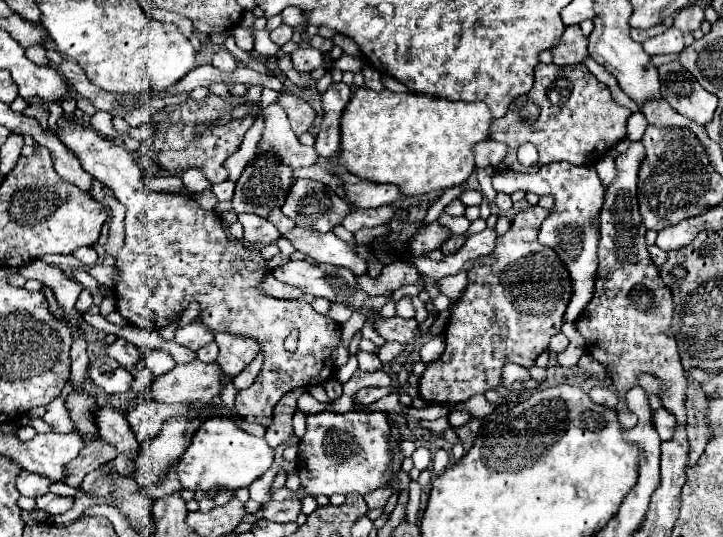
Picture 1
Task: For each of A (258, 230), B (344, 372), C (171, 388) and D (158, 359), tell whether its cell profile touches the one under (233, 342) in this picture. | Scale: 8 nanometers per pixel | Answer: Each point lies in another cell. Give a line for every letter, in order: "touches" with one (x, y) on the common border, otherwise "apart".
A: apart
B: apart
C: touches (219, 368)
D: apart

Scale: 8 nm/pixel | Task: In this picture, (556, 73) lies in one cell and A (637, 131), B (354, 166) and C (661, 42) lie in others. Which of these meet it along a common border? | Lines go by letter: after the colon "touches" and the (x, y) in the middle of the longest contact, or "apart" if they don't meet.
A: touches (626, 124)
B: touches (489, 128)
C: apart

